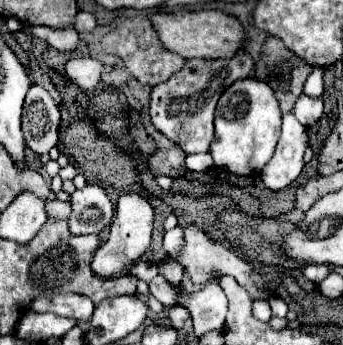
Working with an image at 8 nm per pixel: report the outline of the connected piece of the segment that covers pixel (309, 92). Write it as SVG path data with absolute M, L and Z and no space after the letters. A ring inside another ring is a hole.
M314 68L314 72L308 76L304 94L310 98L320 98L322 96L322 68Z

